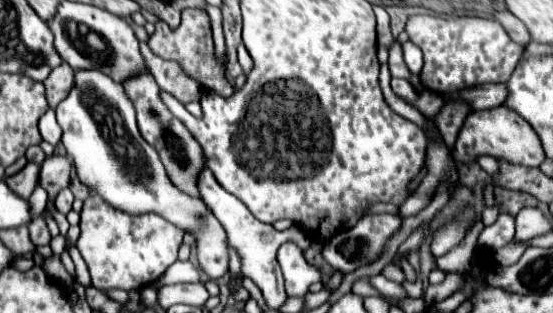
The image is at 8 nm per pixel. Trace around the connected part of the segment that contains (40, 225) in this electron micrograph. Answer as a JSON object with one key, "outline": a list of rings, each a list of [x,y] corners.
{"outline":[[[35,217],[31,223],[29,223],[29,235],[31,235],[31,241],[39,247],[39,245],[49,245],[51,241],[51,235],[49,235],[49,229],[47,229],[47,223],[43,217]]]}

